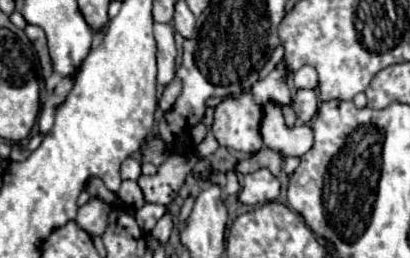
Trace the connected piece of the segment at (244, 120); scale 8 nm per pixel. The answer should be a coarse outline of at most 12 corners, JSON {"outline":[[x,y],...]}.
{"outline":[[251,94],[215,108],[215,138],[257,152],[261,108]]}

